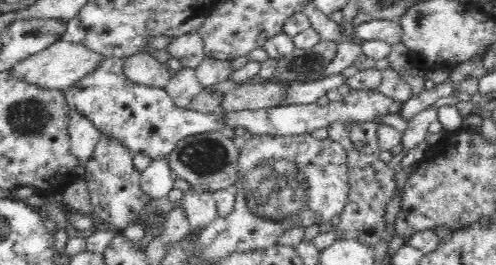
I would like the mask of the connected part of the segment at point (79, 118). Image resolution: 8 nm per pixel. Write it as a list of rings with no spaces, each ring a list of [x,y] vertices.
[[[74,107],[69,110],[69,136],[70,149],[79,158],[79,166],[86,164],[99,138],[100,130],[86,117],[86,114],[78,112]]]

